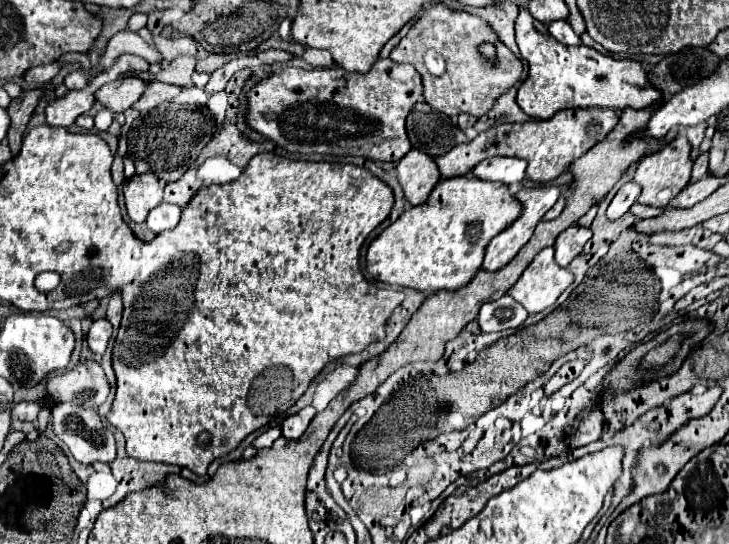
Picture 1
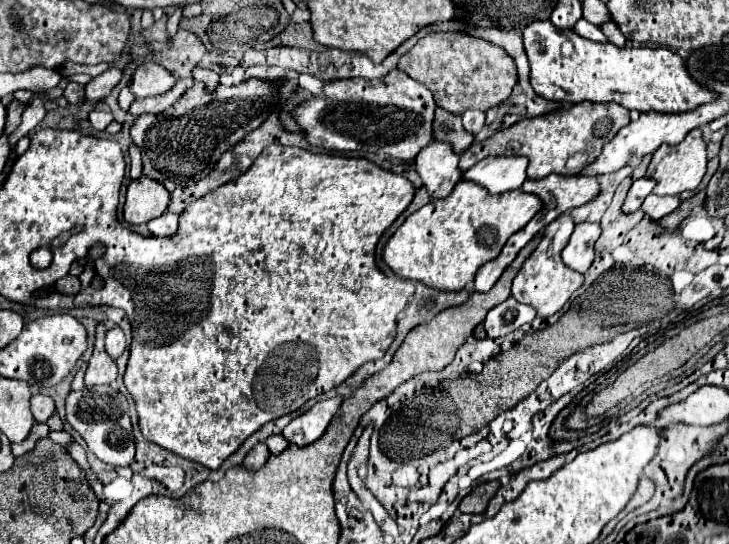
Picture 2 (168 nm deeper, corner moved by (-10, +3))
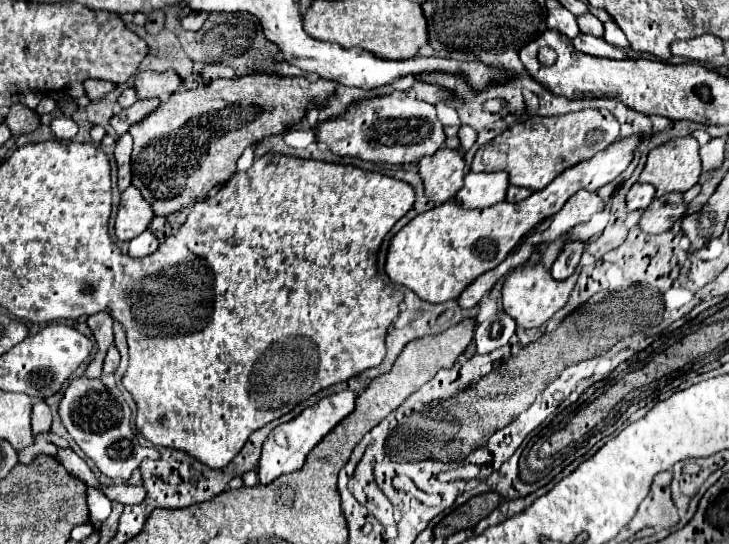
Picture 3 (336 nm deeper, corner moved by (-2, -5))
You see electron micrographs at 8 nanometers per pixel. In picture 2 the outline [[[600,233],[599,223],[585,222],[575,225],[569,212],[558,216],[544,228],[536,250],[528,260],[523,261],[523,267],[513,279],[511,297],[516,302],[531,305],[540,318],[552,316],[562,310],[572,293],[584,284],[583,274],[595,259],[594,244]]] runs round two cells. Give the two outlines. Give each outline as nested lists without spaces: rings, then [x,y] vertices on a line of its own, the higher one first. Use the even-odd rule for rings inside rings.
[[[569,212],[550,222],[542,232],[543,237],[537,244],[536,250],[528,257],[528,260],[523,261],[523,267],[513,279],[511,297],[514,297],[516,302],[531,305],[533,309],[536,309],[540,318],[552,316],[562,310],[562,306],[569,301],[572,293],[584,284],[583,274],[564,265],[561,258],[562,250],[568,244],[574,229],[575,224]]]
[[[578,223],[562,250],[561,258],[564,265],[584,274],[595,259],[595,243],[599,239],[601,227],[599,223]]]

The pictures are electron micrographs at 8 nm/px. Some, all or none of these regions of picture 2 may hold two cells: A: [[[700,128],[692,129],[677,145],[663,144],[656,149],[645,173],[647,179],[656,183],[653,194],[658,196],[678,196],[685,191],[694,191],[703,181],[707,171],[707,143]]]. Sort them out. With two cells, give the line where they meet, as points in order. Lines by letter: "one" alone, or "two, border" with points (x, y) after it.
A: one

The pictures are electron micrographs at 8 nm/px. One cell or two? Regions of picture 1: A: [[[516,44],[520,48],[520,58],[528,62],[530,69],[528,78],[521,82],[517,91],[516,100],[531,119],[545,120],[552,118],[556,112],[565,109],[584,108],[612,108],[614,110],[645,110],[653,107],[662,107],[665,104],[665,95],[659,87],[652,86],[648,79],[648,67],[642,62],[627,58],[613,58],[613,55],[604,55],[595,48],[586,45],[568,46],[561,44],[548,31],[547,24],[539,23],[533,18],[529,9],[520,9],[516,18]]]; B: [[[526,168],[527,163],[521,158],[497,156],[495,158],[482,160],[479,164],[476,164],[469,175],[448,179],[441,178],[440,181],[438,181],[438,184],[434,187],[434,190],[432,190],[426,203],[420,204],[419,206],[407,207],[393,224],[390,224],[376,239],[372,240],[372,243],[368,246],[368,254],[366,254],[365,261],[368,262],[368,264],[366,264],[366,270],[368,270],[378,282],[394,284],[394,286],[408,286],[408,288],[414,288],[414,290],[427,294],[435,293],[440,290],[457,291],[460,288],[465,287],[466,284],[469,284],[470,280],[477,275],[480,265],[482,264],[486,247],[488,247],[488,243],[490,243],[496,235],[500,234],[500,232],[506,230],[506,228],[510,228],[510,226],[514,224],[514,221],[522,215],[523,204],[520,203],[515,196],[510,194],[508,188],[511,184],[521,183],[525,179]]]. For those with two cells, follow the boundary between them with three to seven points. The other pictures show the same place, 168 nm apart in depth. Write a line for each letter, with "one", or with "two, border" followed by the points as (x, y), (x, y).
A: one
B: two, border (470, 174), (479, 179), (494, 180), (508, 186)

